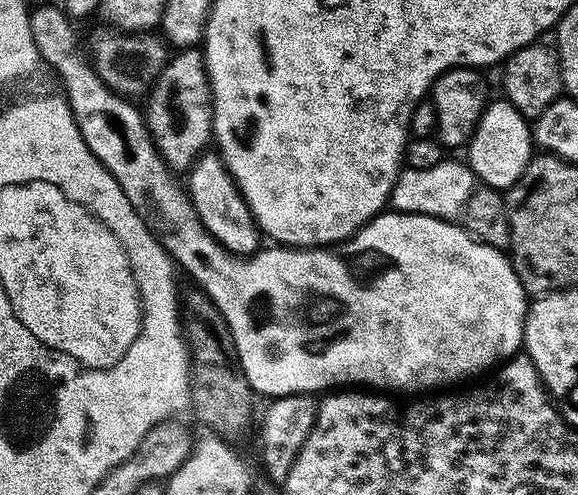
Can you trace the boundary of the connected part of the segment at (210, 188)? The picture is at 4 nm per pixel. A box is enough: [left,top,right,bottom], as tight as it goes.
[186,151,262,256]

